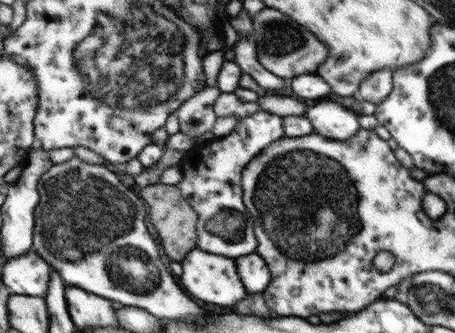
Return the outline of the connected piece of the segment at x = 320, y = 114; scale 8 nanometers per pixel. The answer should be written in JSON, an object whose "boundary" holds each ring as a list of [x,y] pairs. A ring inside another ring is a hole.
{"boundary":[[[321,101],[307,107],[305,117],[311,121],[312,132],[323,135],[327,139],[345,141],[360,129],[357,114],[341,107],[333,101]]]}

